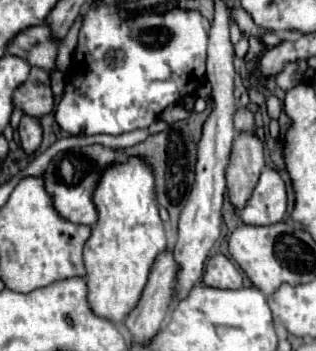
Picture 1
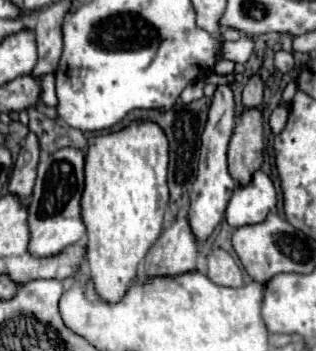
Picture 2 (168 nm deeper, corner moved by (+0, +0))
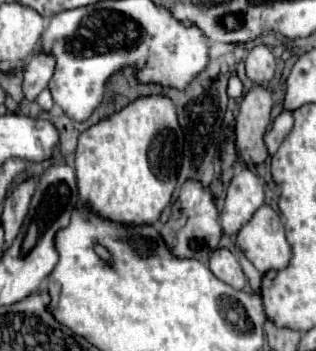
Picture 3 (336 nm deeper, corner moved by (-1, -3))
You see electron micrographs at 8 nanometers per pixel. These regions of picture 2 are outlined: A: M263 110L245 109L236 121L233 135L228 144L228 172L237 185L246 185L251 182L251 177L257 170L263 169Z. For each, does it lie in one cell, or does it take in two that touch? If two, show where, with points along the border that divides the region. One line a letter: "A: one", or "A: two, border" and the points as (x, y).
A: one

